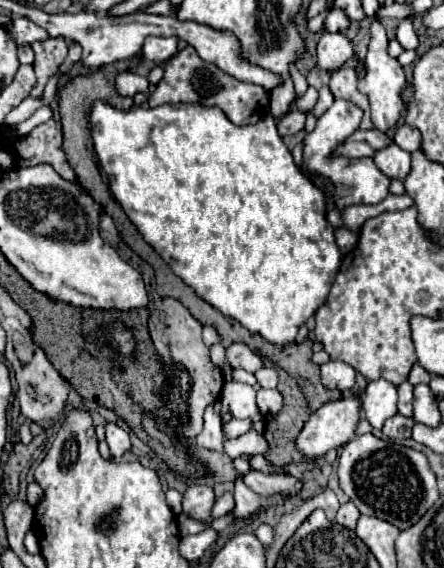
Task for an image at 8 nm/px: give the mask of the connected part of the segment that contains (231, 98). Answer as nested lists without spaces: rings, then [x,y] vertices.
[[[186,46],[182,52],[178,52],[168,64],[164,66],[164,78],[158,82],[156,90],[150,94],[148,104],[160,106],[160,104],[176,104],[176,102],[200,102],[202,106],[218,106],[222,112],[230,118],[230,122],[238,126],[254,124],[262,120],[270,112],[270,96],[262,86],[240,82],[216,66],[204,62],[192,46]]]

